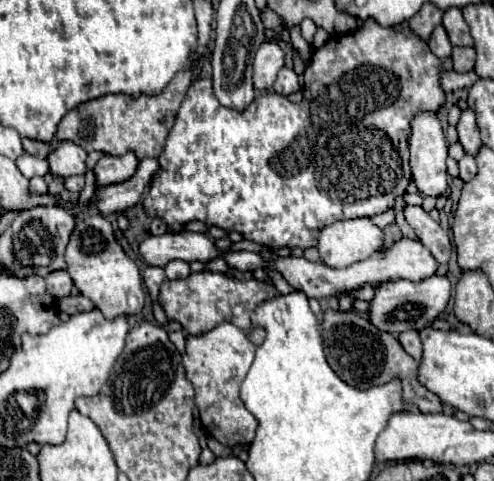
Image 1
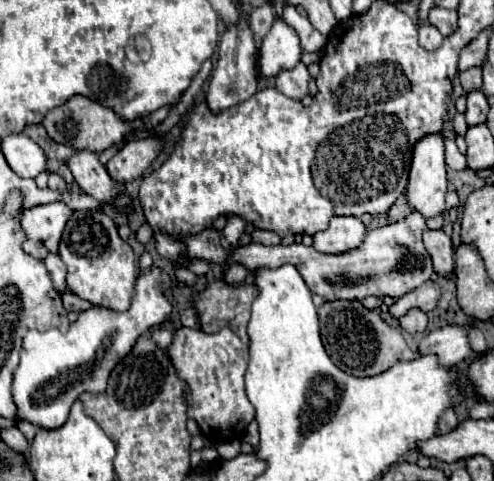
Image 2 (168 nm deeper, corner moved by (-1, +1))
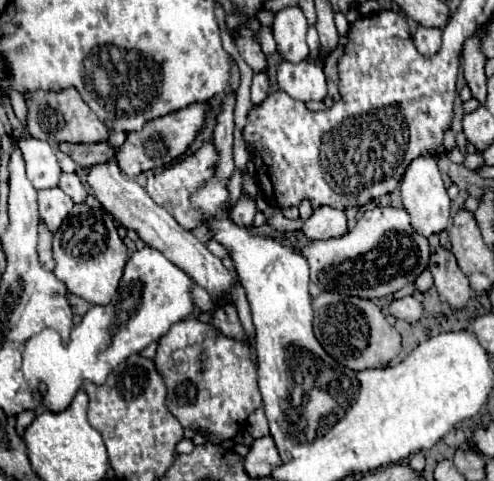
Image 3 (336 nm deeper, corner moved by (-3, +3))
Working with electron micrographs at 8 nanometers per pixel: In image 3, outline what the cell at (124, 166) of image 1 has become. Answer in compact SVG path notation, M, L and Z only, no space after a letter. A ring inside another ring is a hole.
M191 104L183 110L177 110L167 116L145 122L145 126L139 132L129 132L125 144L117 150L115 158L117 158L119 168L127 176L133 178L145 170L169 164L171 160L179 158L187 150L187 146L195 140L199 128L203 126L203 120L205 120L205 104ZM147 144L149 144L149 148L147 148Z

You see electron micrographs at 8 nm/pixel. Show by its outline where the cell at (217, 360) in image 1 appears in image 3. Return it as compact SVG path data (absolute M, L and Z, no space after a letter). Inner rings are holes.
M197 318L175 322L159 340L153 360L167 384L167 408L179 418L183 428L193 428L211 442L221 442L241 432L249 414L261 406L257 370L251 362L251 348L247 342L223 334L201 336L201 330L215 328Z

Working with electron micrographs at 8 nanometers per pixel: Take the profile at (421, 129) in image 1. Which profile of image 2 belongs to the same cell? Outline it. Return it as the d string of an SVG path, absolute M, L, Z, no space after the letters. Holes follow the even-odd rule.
M429 134L415 144L413 162L407 182L407 204L417 210L425 220L433 216L441 216L445 212L445 194L447 194L447 172L445 172L445 150L443 136Z

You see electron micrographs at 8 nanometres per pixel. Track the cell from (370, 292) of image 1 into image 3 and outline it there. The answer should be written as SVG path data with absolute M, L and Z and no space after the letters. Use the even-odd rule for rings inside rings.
M425 269L415 281L415 289L421 293L426 292L434 286L433 277L429 269Z

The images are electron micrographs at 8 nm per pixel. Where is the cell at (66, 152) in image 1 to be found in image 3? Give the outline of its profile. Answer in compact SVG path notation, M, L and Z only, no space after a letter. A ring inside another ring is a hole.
M107 160L107 164L95 164L95 166L87 168L87 184L93 190L93 196L103 204L103 208L113 218L117 218L125 228L135 230L139 234L139 238L147 246L159 250L177 268L187 272L187 276L191 276L193 282L203 286L215 300L219 300L219 304L223 304L221 294L233 282L231 272L223 266L223 262L215 254L211 254L207 250L205 244L201 244L189 230L179 226L177 220L165 208L155 204L149 198L149 194L135 180L127 178L125 174L121 174L121 170L119 170L115 160Z

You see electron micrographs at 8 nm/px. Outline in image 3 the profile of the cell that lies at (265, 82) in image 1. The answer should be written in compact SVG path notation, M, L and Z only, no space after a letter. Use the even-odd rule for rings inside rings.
M287 6L275 14L273 20L273 36L277 42L277 52L287 62L303 62L307 60L307 18L303 16L301 8Z

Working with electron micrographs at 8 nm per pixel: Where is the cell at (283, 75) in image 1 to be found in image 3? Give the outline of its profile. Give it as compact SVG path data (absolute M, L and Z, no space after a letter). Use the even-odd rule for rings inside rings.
M283 62L277 70L277 84L279 90L301 102L323 100L327 96L325 74L319 64Z

